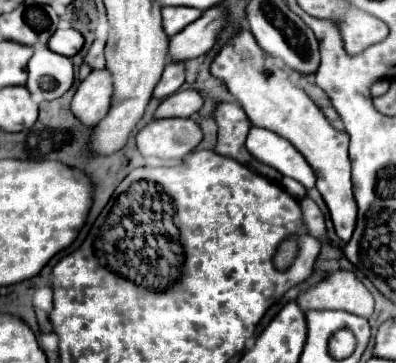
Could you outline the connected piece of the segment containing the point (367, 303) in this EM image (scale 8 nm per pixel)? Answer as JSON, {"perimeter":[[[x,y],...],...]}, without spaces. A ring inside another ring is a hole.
{"perimeter":[[[338,270],[300,294],[298,306],[302,310],[344,310],[368,318],[374,312],[374,298],[352,272]]]}

